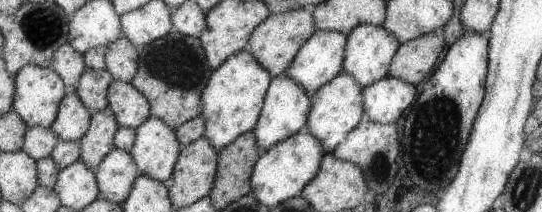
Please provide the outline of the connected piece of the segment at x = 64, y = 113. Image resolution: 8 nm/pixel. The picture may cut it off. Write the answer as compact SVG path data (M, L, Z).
M71 89L60 103L52 128L62 141L78 141L91 129L93 114L86 108L80 95Z

